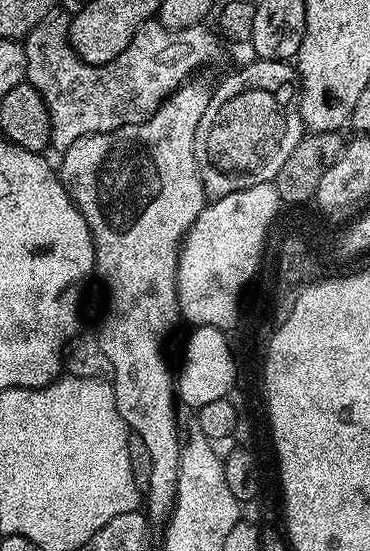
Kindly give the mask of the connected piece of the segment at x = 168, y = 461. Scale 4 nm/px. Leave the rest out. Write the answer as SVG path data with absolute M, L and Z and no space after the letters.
M196 81L185 82L183 86L180 86L168 97L167 102L163 102L145 122L141 122L138 126L123 126L117 130L87 134L78 140L74 140L74 144L70 144L70 148L63 151L61 158L64 159L58 162L58 173L62 184L68 195L71 196L73 204L82 212L82 216L92 233L92 243L96 253L94 278L95 281L100 281L100 286L104 289L104 315L100 318L98 345L102 348L102 352L106 352L106 356L110 360L110 368L112 369L110 385L112 391L114 391L114 400L118 412L124 423L128 425L129 431L137 434L142 440L142 444L146 444L146 449L150 451L150 480L146 487L146 506L148 502L146 514L153 523L160 522L159 524L167 523L168 517L172 515L176 489L178 488L178 468L180 467L180 448L182 445L182 438L176 435L178 390L174 385L173 371L172 374L168 371L168 362L164 359L164 337L167 336L168 329L175 324L176 318L178 322L181 317L180 303L176 301L176 261L180 255L180 244L184 241L188 229L194 224L194 220L198 220L198 216L204 211L206 205L202 176L198 172L198 164L194 160L194 132L198 132L198 120L202 120L202 112L206 112L206 108L210 104L212 90L206 83Z

